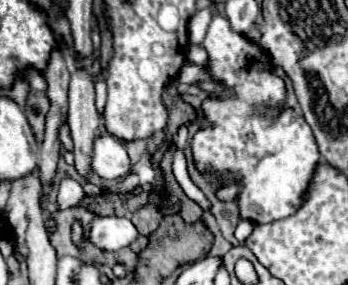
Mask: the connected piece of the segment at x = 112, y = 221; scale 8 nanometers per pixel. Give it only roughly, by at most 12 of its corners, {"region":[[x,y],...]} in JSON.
{"region":[[106,216],[88,228],[102,250],[120,250],[138,238],[126,216]]}

